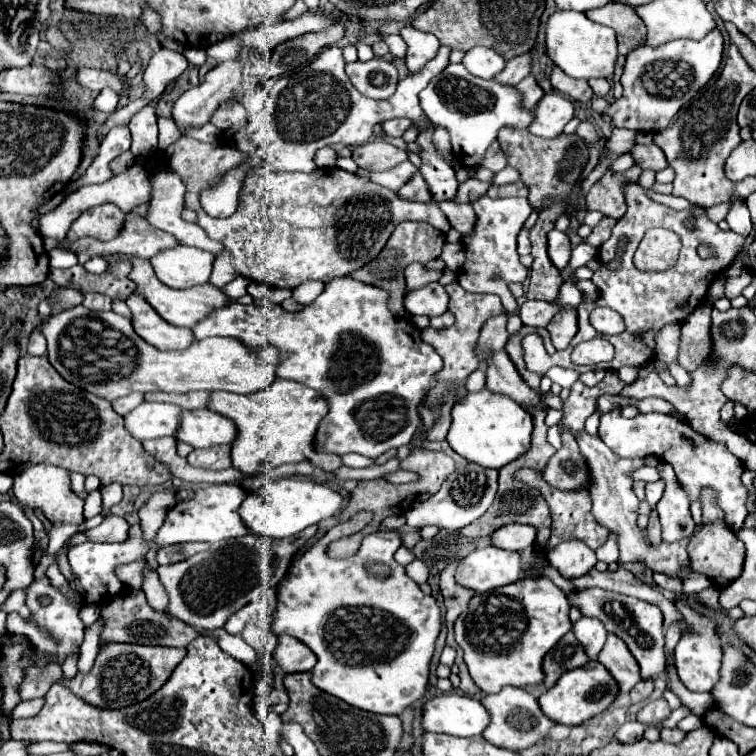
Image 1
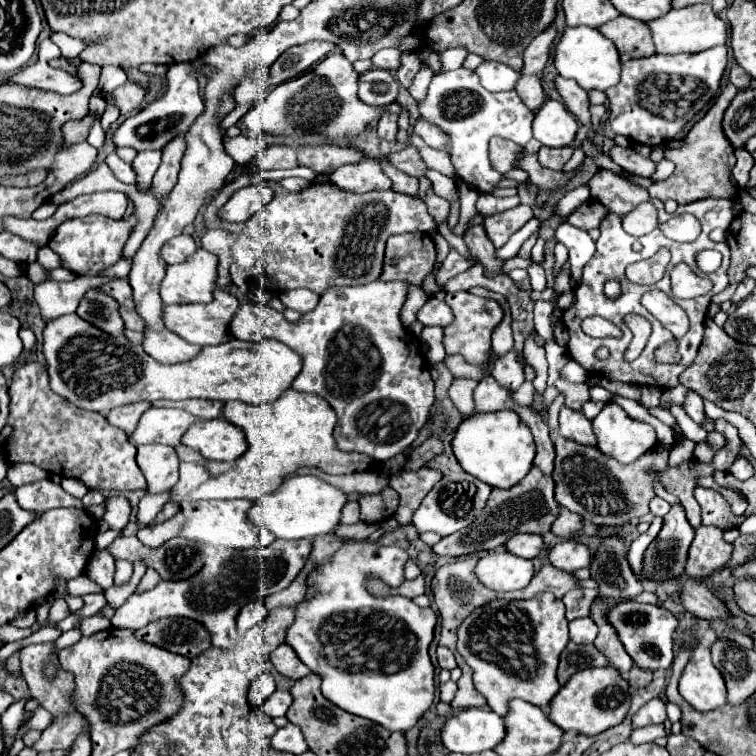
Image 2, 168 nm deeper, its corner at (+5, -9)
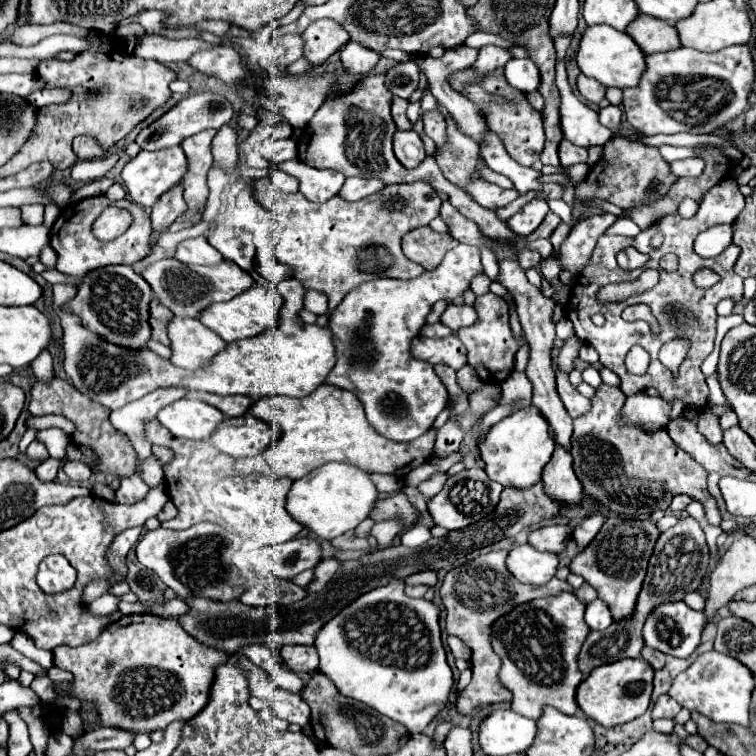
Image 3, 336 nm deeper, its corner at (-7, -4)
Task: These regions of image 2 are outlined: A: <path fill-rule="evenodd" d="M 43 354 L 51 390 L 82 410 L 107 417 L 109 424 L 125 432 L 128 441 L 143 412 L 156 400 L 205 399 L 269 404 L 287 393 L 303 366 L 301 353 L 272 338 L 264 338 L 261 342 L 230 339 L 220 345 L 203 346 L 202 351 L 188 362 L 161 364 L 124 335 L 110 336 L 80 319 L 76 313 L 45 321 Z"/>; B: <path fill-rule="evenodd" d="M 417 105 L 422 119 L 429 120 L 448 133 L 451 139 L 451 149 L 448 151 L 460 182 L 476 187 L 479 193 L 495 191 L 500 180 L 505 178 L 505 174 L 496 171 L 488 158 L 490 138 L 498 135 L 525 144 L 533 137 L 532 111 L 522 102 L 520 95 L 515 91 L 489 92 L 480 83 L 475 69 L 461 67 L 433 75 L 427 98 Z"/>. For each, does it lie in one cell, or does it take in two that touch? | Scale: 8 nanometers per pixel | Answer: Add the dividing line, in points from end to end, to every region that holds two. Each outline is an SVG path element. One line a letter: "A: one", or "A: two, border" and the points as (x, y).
A: two, border (152, 403), (147, 400), (141, 400), (118, 405), (107, 416)
B: one

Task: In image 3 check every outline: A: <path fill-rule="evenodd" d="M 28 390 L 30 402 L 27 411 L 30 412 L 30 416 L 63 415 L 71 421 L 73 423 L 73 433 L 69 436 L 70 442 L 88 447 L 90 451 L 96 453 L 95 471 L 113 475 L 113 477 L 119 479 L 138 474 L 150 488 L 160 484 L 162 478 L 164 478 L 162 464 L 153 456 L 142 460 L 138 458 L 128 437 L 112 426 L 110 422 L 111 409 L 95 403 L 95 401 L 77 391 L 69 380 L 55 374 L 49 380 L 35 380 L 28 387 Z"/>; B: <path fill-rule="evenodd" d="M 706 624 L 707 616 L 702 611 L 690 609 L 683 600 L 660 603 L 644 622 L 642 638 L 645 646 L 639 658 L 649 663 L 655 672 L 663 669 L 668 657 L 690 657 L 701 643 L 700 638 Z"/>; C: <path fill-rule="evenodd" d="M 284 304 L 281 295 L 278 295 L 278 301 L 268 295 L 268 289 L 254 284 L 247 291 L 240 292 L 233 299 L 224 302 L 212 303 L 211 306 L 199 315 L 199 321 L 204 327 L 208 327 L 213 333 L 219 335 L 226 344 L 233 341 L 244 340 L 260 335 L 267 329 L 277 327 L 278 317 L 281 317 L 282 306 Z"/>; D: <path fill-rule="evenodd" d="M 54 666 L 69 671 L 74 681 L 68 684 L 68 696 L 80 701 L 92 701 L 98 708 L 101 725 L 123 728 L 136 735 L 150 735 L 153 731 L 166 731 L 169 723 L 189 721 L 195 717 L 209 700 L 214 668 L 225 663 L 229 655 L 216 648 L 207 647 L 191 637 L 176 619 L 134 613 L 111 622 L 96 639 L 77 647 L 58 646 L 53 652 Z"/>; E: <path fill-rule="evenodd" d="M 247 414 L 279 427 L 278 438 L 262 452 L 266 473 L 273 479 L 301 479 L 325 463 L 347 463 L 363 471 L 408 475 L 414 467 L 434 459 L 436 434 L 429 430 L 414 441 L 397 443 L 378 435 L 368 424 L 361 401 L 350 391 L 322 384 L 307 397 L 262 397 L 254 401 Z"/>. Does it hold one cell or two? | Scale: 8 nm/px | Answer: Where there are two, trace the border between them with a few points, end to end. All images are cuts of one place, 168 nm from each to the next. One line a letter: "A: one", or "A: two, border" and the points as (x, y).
A: one
B: two, border (644, 646), (659, 650), (668, 656)
C: one
D: one
E: one

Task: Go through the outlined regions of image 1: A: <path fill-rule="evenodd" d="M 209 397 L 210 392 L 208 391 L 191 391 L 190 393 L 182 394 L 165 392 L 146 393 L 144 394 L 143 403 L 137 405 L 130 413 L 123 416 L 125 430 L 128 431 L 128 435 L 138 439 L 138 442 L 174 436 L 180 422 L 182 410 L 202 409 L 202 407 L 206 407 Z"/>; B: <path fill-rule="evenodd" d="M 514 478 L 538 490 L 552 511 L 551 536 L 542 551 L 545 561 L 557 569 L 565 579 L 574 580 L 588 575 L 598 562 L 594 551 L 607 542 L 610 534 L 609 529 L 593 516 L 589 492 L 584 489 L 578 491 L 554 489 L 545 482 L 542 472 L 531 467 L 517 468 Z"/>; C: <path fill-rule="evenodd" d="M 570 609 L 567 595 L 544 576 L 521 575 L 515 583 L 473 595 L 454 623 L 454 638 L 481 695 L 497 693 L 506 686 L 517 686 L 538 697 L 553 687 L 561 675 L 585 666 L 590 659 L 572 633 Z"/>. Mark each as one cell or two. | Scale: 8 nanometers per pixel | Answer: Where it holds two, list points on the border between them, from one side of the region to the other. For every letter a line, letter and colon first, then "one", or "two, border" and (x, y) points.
A: two, border (144, 400), (171, 402), (181, 410)
B: two, border (593, 551), (581, 541), (570, 539), (557, 544), (544, 555)
C: two, border (571, 630), (542, 658), (541, 673), (543, 676), (541, 681), (521, 687)

